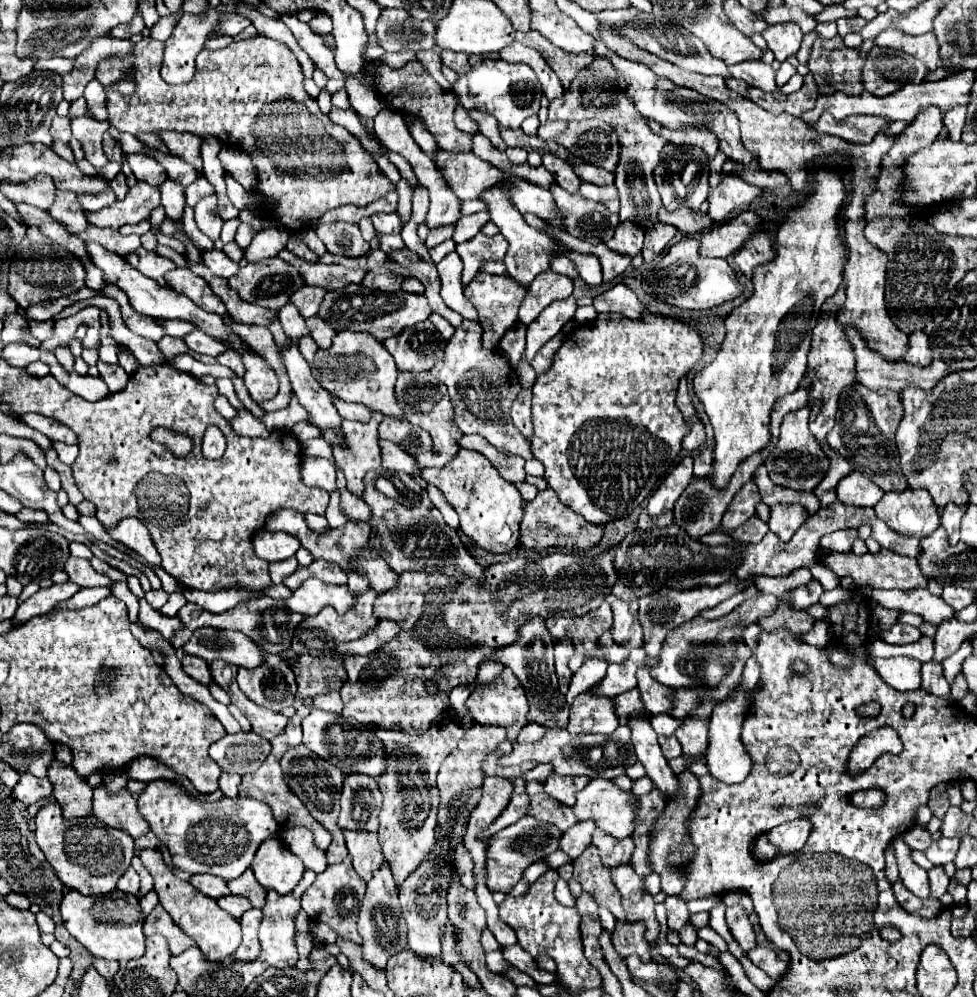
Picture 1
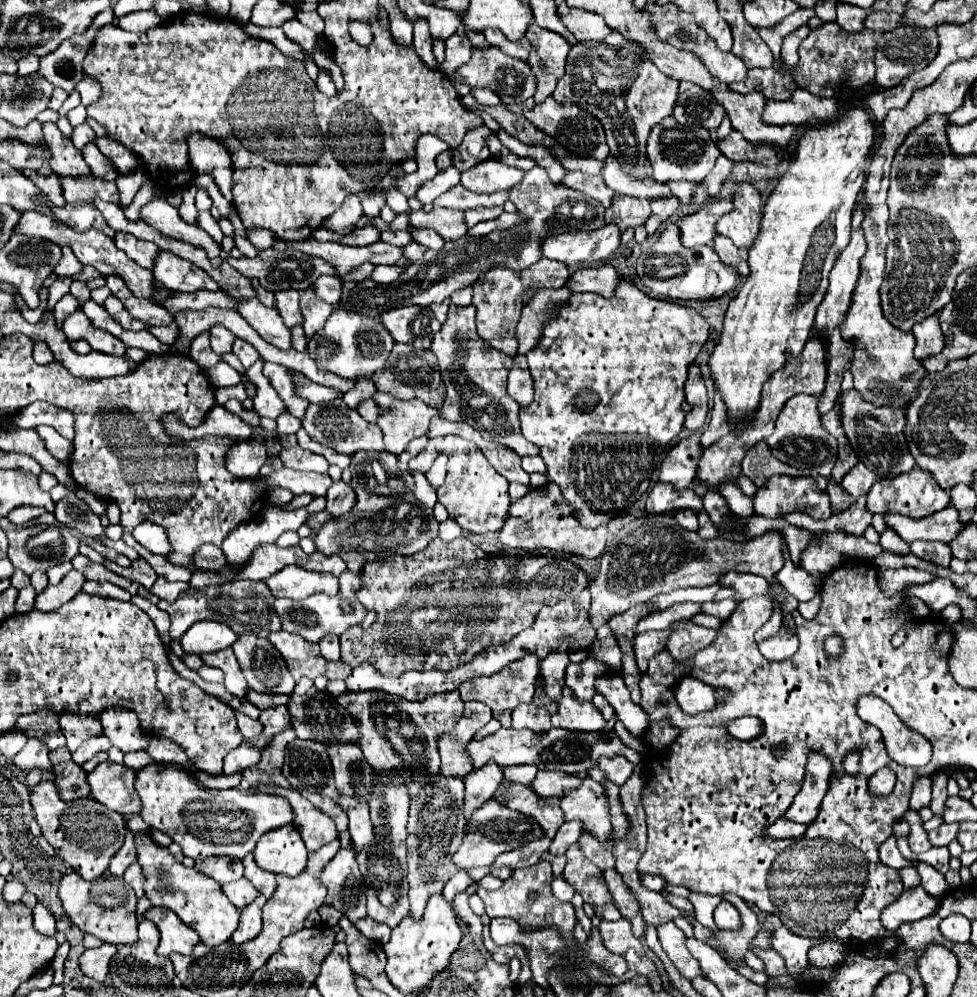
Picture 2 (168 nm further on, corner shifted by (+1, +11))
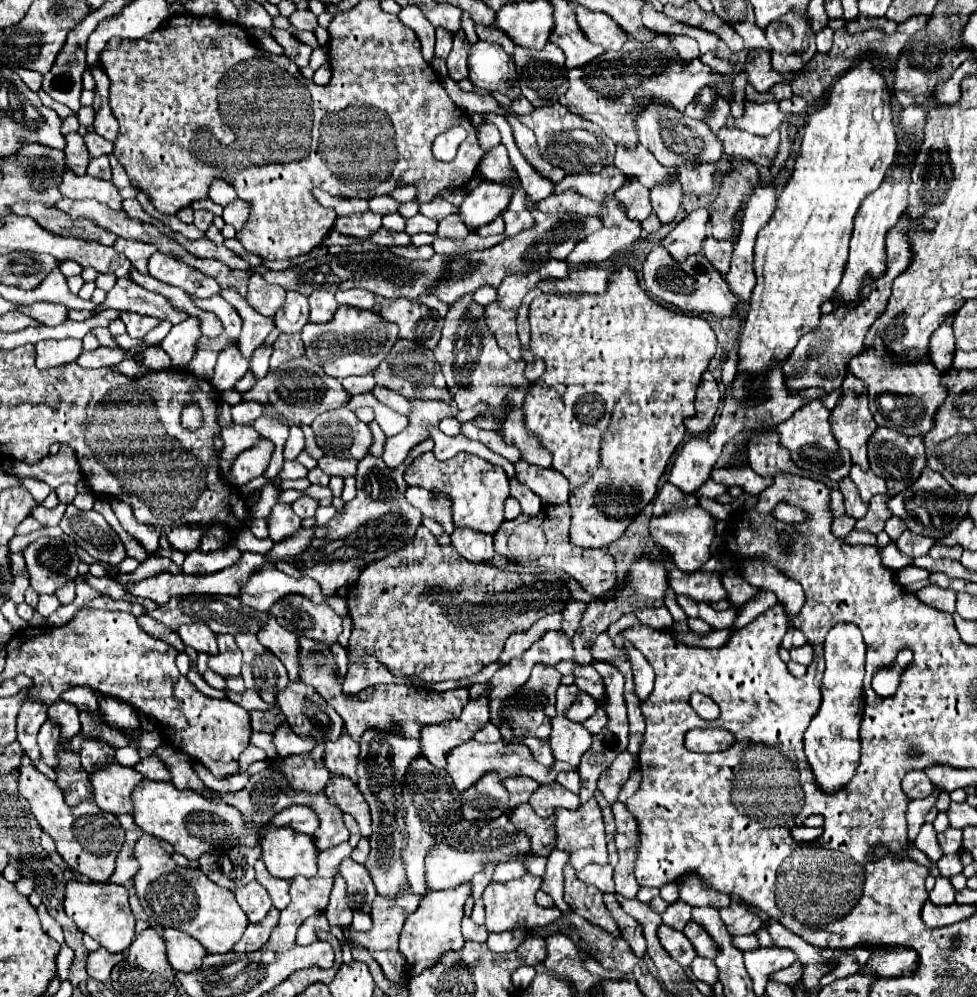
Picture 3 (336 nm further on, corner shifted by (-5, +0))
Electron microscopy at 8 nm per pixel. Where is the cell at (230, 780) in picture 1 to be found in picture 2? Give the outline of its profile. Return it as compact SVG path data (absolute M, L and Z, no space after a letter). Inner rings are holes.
M244 741L240 747L232 749L226 755L226 759L224 759L224 775L232 775L232 773L238 773L242 769L248 769L248 767L256 765L258 759L260 759L260 751Z

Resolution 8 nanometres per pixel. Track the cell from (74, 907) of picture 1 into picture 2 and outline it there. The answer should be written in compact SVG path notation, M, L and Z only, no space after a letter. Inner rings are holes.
M68 873L60 881L60 901L66 911L66 917L82 933L90 933L102 939L104 943L112 943L112 945L128 945L138 939L138 915L136 915L138 897L122 877L104 873L102 879L90 883L84 881L78 873Z

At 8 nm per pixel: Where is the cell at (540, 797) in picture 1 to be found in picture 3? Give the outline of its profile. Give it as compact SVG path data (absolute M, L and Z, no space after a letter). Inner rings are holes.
M520 804L514 812L506 812L518 832L524 832L532 844L532 854L548 856L556 846L554 816L540 818L530 804Z

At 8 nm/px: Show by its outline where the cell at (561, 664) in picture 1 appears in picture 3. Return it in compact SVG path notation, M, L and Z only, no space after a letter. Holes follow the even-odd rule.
M536 664L532 670L530 680L516 690L510 698L506 698L502 702L502 724L510 726L514 730L514 738L512 740L502 740L504 744L512 744L512 742L522 742L524 736L536 736L538 740L548 740L550 736L550 720L552 716L556 716L556 690L560 686L560 678L562 674L554 668L554 666L544 666L544 664Z

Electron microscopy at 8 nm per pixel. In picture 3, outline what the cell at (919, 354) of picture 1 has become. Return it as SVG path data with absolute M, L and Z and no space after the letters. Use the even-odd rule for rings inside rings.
M952 316L936 328L936 332L930 336L930 362L940 370L946 372L952 366L954 360L954 334L952 334Z

